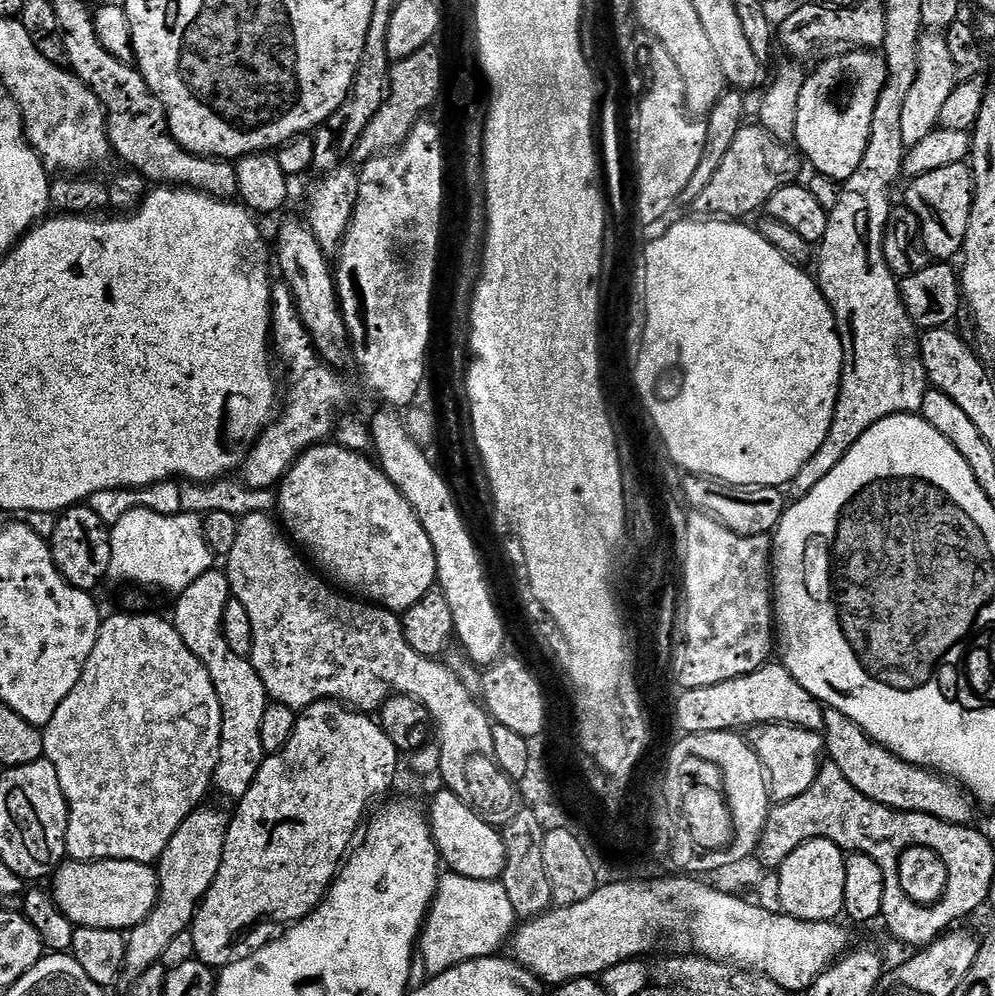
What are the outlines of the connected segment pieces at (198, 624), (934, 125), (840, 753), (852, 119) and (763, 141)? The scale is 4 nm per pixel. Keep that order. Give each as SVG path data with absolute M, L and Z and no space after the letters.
M213 570L202 574L185 592L179 593L174 623L182 642L206 666L222 706L222 738L220 761L214 777L215 791L239 802L250 790L258 770L264 765L265 750L262 746L262 714L266 714L270 697L262 678L254 670L251 659L234 654L224 637L224 611L230 599L227 575Z
M936 30L925 31L920 37L918 78L914 78L914 86L910 86L910 94L906 98L906 106L902 106L902 142L905 149L917 146L932 131L940 128L942 106L946 106L950 94L954 94L957 83L956 67L950 54L947 35Z
M825 707L822 735L827 759L838 766L838 770L846 774L846 782L850 782L854 790L866 794L866 798L899 812L930 814L947 824L968 826L973 823L977 805L956 781L900 759L890 749L871 740L853 720L846 718L846 714Z
M879 51L845 52L848 52L845 56L826 61L805 79L802 98L798 98L798 130L794 141L803 159L807 163L809 160L819 175L837 182L848 180L862 166L862 156L870 142L874 106L878 106L878 98L888 81L888 63Z
M745 123L738 130L726 158L722 158L722 166L718 166L712 181L691 204L691 211L696 211L693 213L700 218L723 218L733 222L748 218L744 216L759 208L761 211L770 197L782 190L782 186L790 186L801 179L800 164L801 157L789 145L778 142L759 123Z

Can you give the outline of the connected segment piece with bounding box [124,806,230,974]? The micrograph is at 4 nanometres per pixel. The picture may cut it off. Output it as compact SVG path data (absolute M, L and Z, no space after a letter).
M207 806L197 808L189 814L186 822L182 822L158 861L160 897L156 899L154 910L143 924L127 933L128 950L124 966L129 973L139 974L161 963L174 938L191 929L201 900L210 890L214 878L218 878L218 870L224 861L229 823L229 813Z

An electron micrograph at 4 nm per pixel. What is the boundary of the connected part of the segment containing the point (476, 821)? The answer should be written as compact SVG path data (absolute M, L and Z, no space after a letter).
M440 790L433 798L432 809L427 809L426 815L432 825L432 837L441 861L451 871L480 880L499 881L503 877L508 855L501 829L497 825L486 823L473 808L462 802L462 798L447 790Z

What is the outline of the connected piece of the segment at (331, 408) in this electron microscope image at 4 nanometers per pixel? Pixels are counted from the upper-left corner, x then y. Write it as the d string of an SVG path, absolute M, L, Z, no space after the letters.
M280 282L273 289L272 307L272 328L274 340L280 343L280 352L284 355L284 360L288 363L288 368L292 371L292 389L288 392L288 405L283 405L282 415L275 426L269 427L268 431L260 437L260 443L252 450L251 456L245 462L242 469L243 483L250 488L275 489L284 476L291 470L296 459L309 448L315 448L318 444L323 444L337 430L337 421L342 416L340 407L348 400L348 392L344 389L344 384L335 376L333 369L327 363L322 362L320 351L316 349L316 344L312 340L312 335L308 333L308 327L304 325L304 319L296 308L296 300L287 284Z

